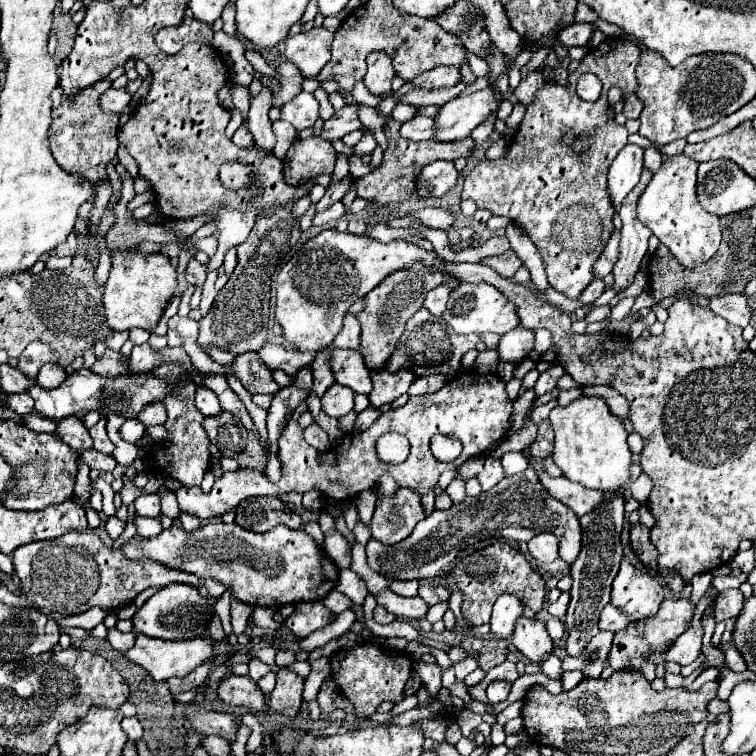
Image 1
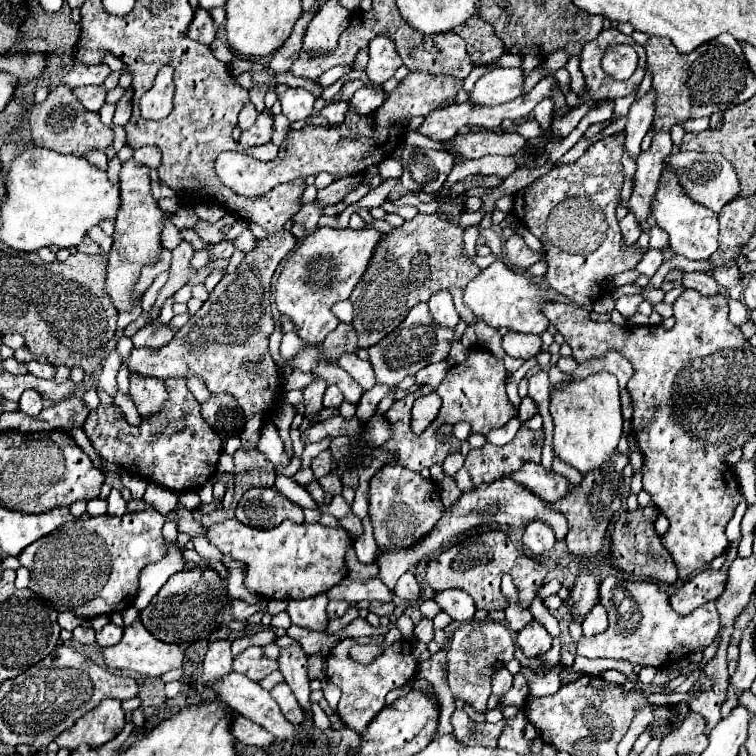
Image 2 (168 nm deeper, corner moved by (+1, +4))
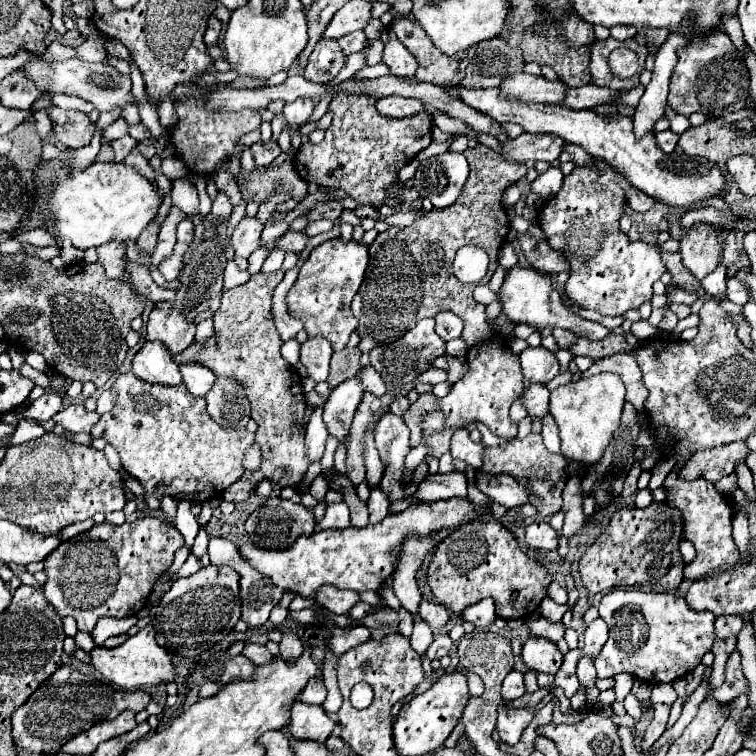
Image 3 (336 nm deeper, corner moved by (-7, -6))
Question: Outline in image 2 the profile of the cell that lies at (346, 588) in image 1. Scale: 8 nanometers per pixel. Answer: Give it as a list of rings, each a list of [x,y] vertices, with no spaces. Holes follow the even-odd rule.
[[[364,518],[364,520],[362,520],[362,526],[364,526],[364,532],[362,532],[362,536],[354,542],[354,548],[356,548],[358,560],[364,562],[364,564],[370,564],[370,562],[374,562],[374,558],[376,558],[378,546],[376,546],[374,536],[372,536],[370,518]]]

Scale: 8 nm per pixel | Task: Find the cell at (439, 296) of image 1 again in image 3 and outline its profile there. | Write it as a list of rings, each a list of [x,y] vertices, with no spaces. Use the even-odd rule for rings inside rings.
[[[440,312],[436,316],[436,334],[444,342],[454,340],[454,338],[460,338],[462,328],[464,328],[464,322],[456,314],[452,314],[452,312]]]

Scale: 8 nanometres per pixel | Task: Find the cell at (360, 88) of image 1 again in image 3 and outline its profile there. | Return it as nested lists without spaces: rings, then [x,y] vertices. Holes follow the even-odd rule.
[[[378,38],[366,50],[366,64],[374,66],[374,64],[380,64],[380,60],[382,60],[382,40]]]

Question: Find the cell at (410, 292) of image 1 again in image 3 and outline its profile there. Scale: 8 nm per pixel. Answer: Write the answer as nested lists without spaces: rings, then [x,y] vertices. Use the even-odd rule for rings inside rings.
[[[478,144],[476,148],[466,148],[464,156],[470,164],[470,176],[462,188],[458,200],[442,210],[432,210],[426,216],[420,216],[408,228],[396,228],[378,234],[370,244],[370,264],[360,286],[360,292],[352,300],[352,314],[358,320],[358,348],[370,352],[380,344],[390,344],[412,330],[418,320],[436,316],[442,310],[450,310],[460,316],[464,322],[462,338],[468,346],[490,340],[492,328],[484,316],[484,304],[478,304],[472,298],[472,292],[478,284],[464,284],[452,274],[452,262],[456,250],[462,246],[482,246],[486,248],[490,263],[488,274],[480,284],[486,284],[494,274],[498,264],[498,250],[504,242],[510,222],[502,206],[502,192],[512,184],[524,178],[526,166],[512,164],[500,158],[488,146]]]

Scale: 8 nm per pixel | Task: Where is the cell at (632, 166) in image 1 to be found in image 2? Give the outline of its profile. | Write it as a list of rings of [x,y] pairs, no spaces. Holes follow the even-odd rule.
[[[650,90],[646,96],[642,96],[640,100],[636,100],[630,106],[628,112],[628,122],[626,122],[626,144],[624,148],[628,150],[628,154],[632,158],[638,158],[640,154],[640,142],[644,138],[644,134],[650,130],[652,126],[652,118],[654,118],[654,90]]]

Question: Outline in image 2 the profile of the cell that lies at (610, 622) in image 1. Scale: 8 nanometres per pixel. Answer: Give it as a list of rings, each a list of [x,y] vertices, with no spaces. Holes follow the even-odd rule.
[[[596,604],[592,608],[592,614],[588,614],[588,618],[584,618],[582,622],[584,636],[596,636],[604,632],[604,628],[608,628],[608,616],[606,616],[606,610],[600,604]]]

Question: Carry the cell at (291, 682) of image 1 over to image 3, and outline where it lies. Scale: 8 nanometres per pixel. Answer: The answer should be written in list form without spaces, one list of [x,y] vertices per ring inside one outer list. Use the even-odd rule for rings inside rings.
[[[294,702],[290,708],[290,724],[288,730],[298,740],[320,740],[326,742],[326,738],[334,730],[334,720],[328,718],[322,706],[310,706],[304,702]]]

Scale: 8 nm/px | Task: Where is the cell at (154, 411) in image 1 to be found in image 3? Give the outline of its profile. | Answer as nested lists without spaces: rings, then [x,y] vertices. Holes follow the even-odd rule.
[[[146,342],[132,360],[132,372],[136,378],[148,384],[178,386],[182,374],[178,366],[170,360],[170,352],[160,342]]]

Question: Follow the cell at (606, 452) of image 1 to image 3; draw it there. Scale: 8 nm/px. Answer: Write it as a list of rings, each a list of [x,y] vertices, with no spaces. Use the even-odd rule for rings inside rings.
[[[598,374],[590,378],[580,378],[566,386],[558,386],[550,392],[550,414],[554,416],[560,438],[562,454],[570,460],[594,466],[604,456],[604,450],[612,442],[616,428],[620,426],[620,416],[624,408],[624,384],[620,376]]]

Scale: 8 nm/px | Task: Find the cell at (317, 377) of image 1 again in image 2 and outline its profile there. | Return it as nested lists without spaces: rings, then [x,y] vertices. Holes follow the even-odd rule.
[[[316,378],[308,388],[304,388],[302,394],[304,394],[304,404],[306,404],[306,412],[304,412],[306,418],[316,418],[318,412],[324,408],[322,406],[322,396],[324,396],[326,386],[328,384],[324,380]]]

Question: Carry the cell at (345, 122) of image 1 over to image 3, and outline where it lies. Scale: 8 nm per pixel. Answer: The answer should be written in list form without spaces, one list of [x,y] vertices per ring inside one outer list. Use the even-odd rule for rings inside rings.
[[[386,96],[384,100],[376,102],[376,110],[380,116],[388,118],[404,118],[416,112],[424,112],[424,106],[416,98],[402,98],[402,96]]]

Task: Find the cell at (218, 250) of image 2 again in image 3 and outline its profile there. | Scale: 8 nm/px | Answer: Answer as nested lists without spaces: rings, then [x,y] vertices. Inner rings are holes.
[[[242,218],[232,234],[232,246],[236,256],[248,258],[260,246],[260,232],[262,224],[256,218]]]

